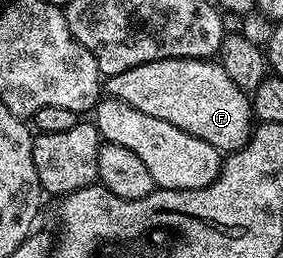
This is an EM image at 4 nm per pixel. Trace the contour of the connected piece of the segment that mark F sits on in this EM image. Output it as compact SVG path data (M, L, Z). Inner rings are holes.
M164 58L163 60L157 60L156 62L144 62L144 66L132 66L132 70L124 70L121 74L112 74L111 76L105 77L104 92L109 99L124 102L128 106L132 106L132 110L140 110L140 114L152 114L152 118L160 118L164 122L176 126L176 130L184 130L188 134L192 134L196 138L208 142L222 154L229 154L243 148L243 146L249 142L250 136L254 133L256 127L256 117L251 97L243 90L243 88L236 86L236 82L232 82L232 78L228 78L228 70L224 70L221 63L215 62L213 59Z

